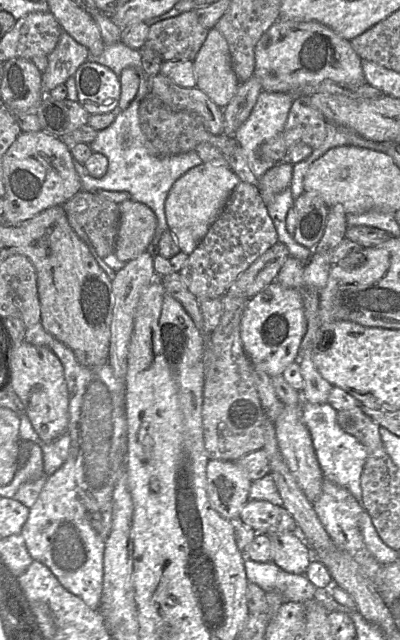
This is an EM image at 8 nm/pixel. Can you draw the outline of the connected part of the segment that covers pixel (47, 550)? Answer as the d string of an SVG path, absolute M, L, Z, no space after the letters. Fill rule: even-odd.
M41 322L35 324L32 327L26 329L25 341L33 345L46 346L53 351L53 353L60 360L63 369L64 377L67 385L69 396L69 425L68 432L70 435L71 443L69 453L64 464L52 475L47 476L44 487L42 488L35 504L32 506L29 512L28 519L24 524L21 535L25 540L26 547L31 557L46 565L54 576L58 579L61 585L70 593L81 598L84 603L93 610L100 608L101 596L103 590L103 575L104 575L104 549L105 538L102 538L100 534L90 525L87 519L88 512L100 512L102 508L109 502L112 502L113 491L117 482L117 479L122 471L123 465L127 457L127 424L124 410L124 383L119 381L113 374L113 370L109 363L97 367L87 367L78 362L74 352L65 344L54 338L49 334L42 326Z

